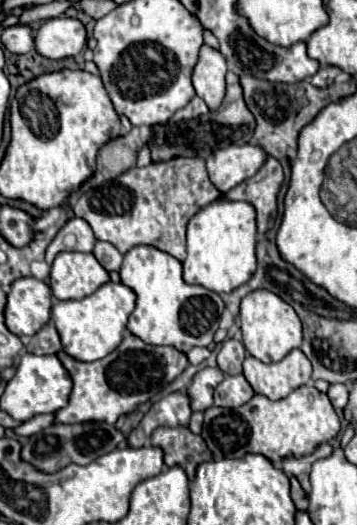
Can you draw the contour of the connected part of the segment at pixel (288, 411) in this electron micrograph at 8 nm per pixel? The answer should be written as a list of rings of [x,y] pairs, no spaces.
[[[299,386],[287,398],[277,402],[261,394],[255,394],[251,402],[235,410],[223,410],[217,406],[207,408],[201,438],[207,442],[207,448],[211,450],[215,460],[243,458],[247,452],[253,452],[253,454],[263,454],[277,468],[281,468],[283,458],[307,456],[319,444],[335,438],[339,430],[341,422],[327,394],[319,392],[313,386]]]

